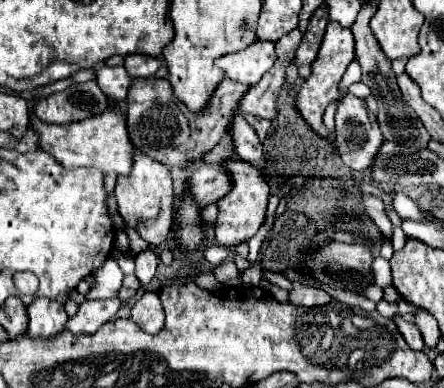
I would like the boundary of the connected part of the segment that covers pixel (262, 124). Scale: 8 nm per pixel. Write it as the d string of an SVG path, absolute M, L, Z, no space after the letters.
M247 115L245 119L247 119L247 123L257 131L259 139L265 141L265 139L267 139L267 133L269 133L269 129L271 129L271 121L267 121L267 119L257 119L257 117L253 117L253 115Z

